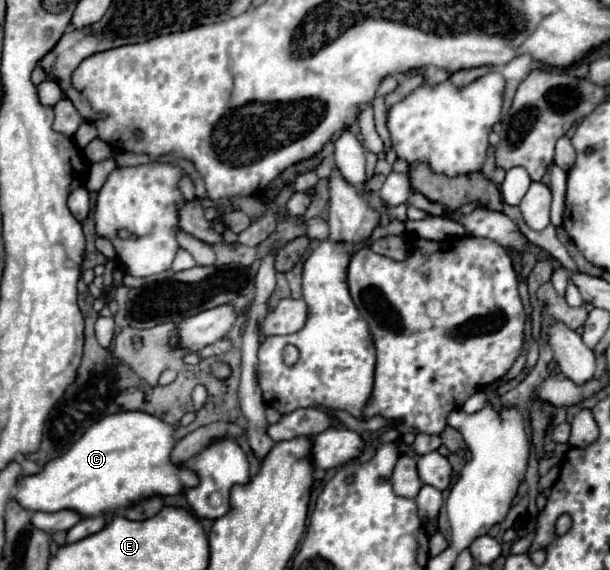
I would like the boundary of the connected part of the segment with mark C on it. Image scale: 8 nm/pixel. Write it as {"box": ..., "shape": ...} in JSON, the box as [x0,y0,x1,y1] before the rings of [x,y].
{"box":[16,411,198,517],"shape":[[[126,411],[126,413],[108,415],[100,419],[98,423],[94,423],[76,443],[72,443],[68,453],[52,459],[38,475],[22,477],[18,493],[16,493],[16,501],[28,511],[54,513],[60,509],[74,509],[84,517],[94,517],[106,511],[114,513],[120,507],[146,499],[152,493],[176,495],[186,487],[198,485],[198,477],[192,471],[188,471],[184,465],[170,463],[170,451],[174,445],[176,445],[174,429],[154,415],[148,415],[142,411]]]}

